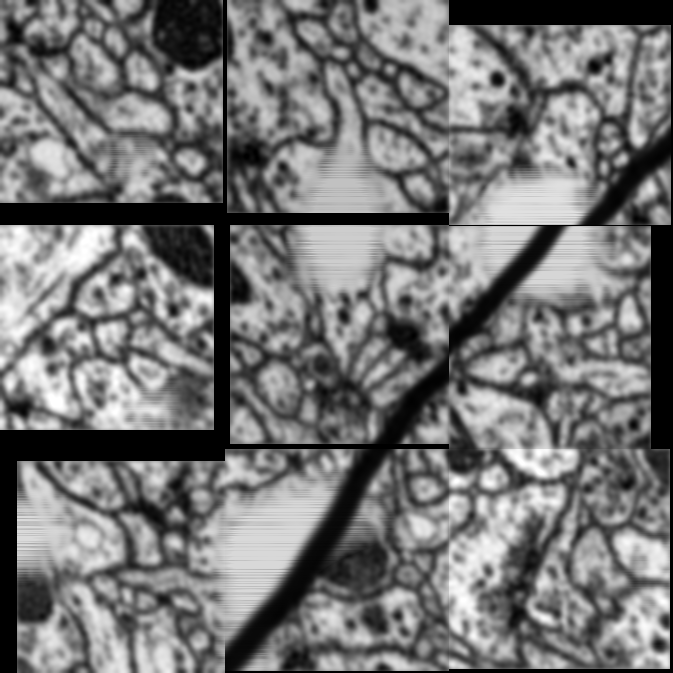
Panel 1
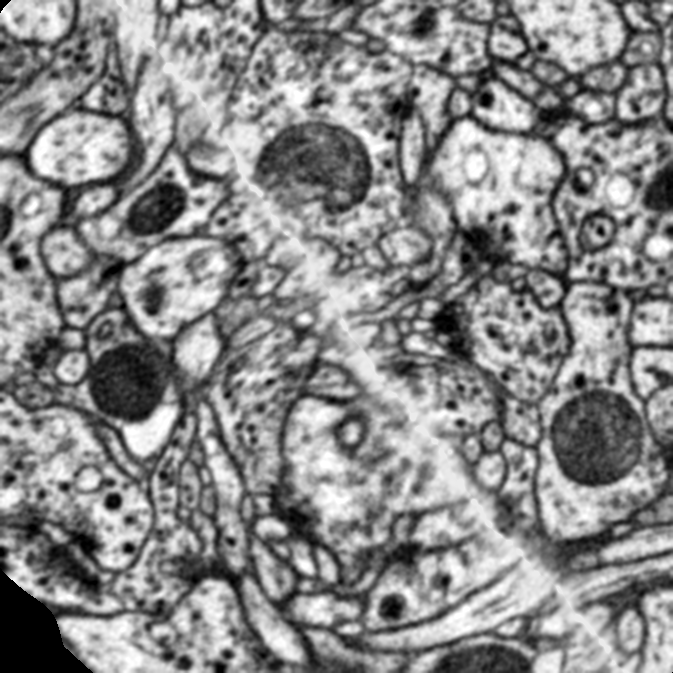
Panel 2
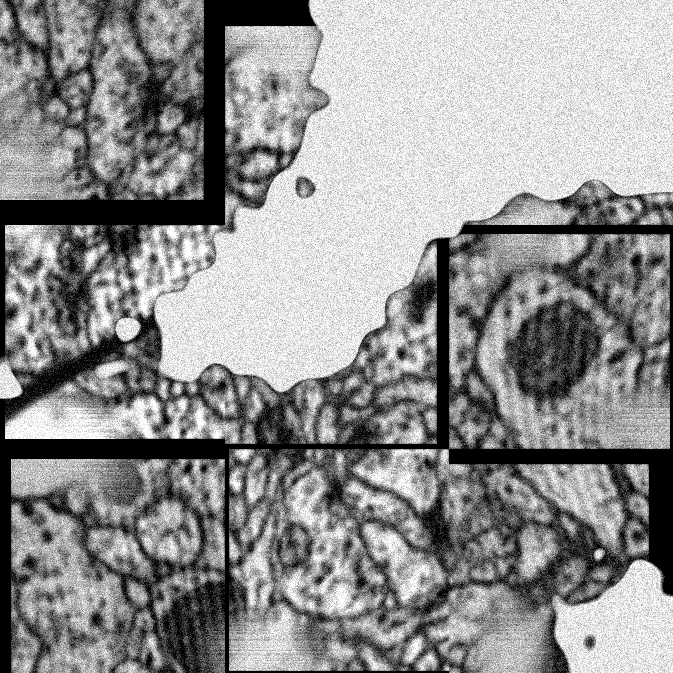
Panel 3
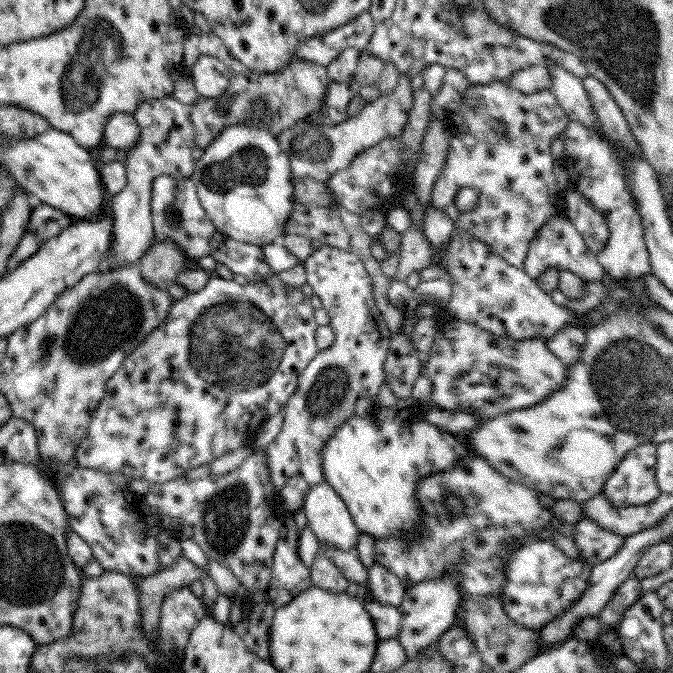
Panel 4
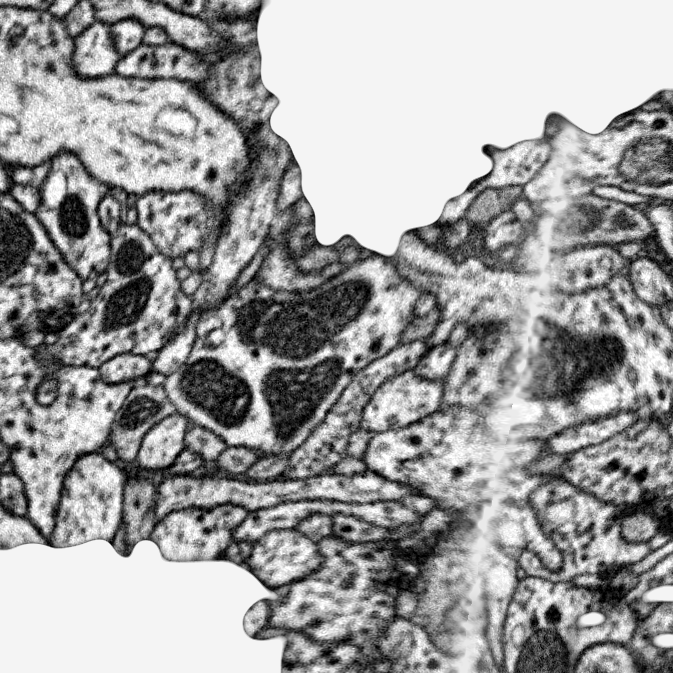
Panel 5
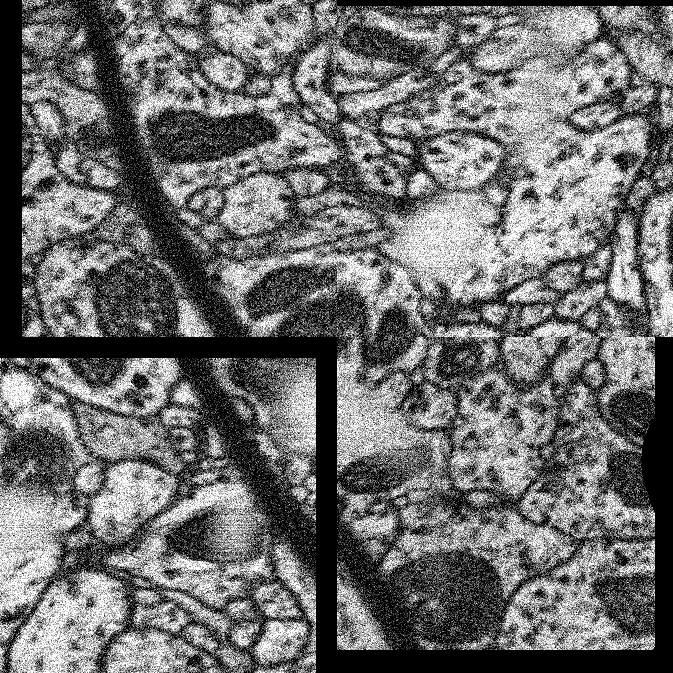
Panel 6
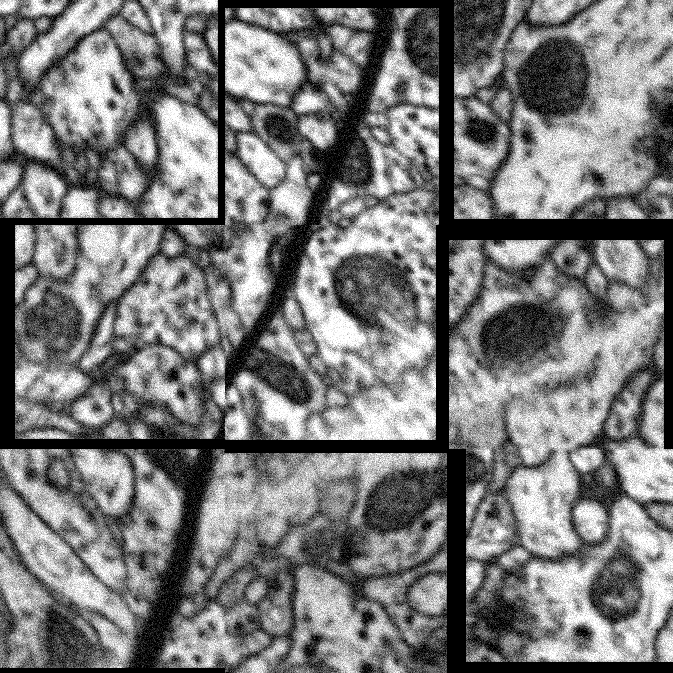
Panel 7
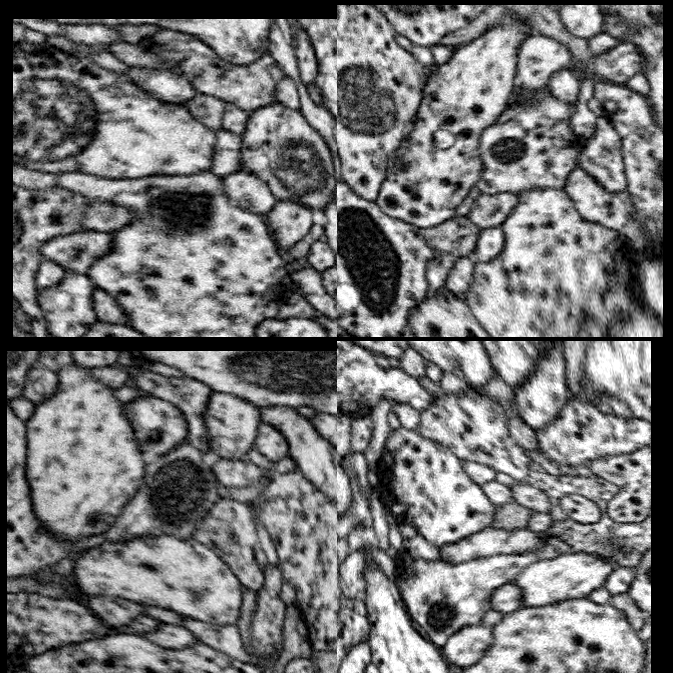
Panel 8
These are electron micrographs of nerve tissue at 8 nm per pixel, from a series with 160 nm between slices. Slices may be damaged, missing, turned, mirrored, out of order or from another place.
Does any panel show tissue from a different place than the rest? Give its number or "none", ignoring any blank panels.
none

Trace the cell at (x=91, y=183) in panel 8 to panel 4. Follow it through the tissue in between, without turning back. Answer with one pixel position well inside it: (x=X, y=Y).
(x=506, y=508)

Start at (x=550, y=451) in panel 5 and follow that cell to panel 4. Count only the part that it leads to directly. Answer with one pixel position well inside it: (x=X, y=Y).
(x=558, y=244)

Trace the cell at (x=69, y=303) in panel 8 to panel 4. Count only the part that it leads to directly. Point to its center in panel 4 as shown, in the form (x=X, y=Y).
(x=428, y=609)

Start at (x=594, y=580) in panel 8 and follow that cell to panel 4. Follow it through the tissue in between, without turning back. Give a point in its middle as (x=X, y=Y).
(x=123, y=130)

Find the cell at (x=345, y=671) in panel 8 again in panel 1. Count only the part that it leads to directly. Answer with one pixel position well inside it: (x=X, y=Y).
(x=502, y=368)

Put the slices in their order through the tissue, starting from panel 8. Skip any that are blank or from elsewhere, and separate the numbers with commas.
8, 1, 3, 2, 4, 7, 6, 5

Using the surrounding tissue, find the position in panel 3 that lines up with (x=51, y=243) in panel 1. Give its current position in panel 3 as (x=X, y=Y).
(x=553, y=359)

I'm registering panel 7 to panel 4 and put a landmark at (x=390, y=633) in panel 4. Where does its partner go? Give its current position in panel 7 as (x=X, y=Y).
(x=208, y=43)

